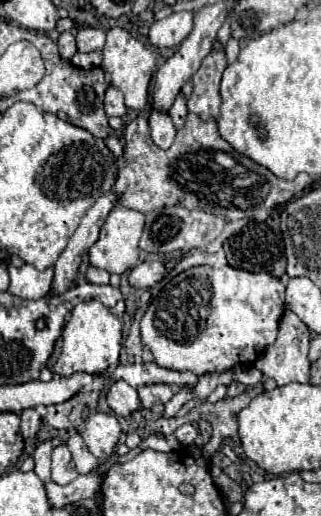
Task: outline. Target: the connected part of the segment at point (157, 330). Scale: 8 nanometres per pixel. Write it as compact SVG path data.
M197 266L177 274L159 290L157 298L153 298L141 320L141 340L151 350L155 362L163 368L195 374L223 372L236 365L247 366L247 363L254 363L261 354L259 352L275 342L283 310L285 286L271 274L251 274L245 270L235 270L231 266L223 266L219 270Z

